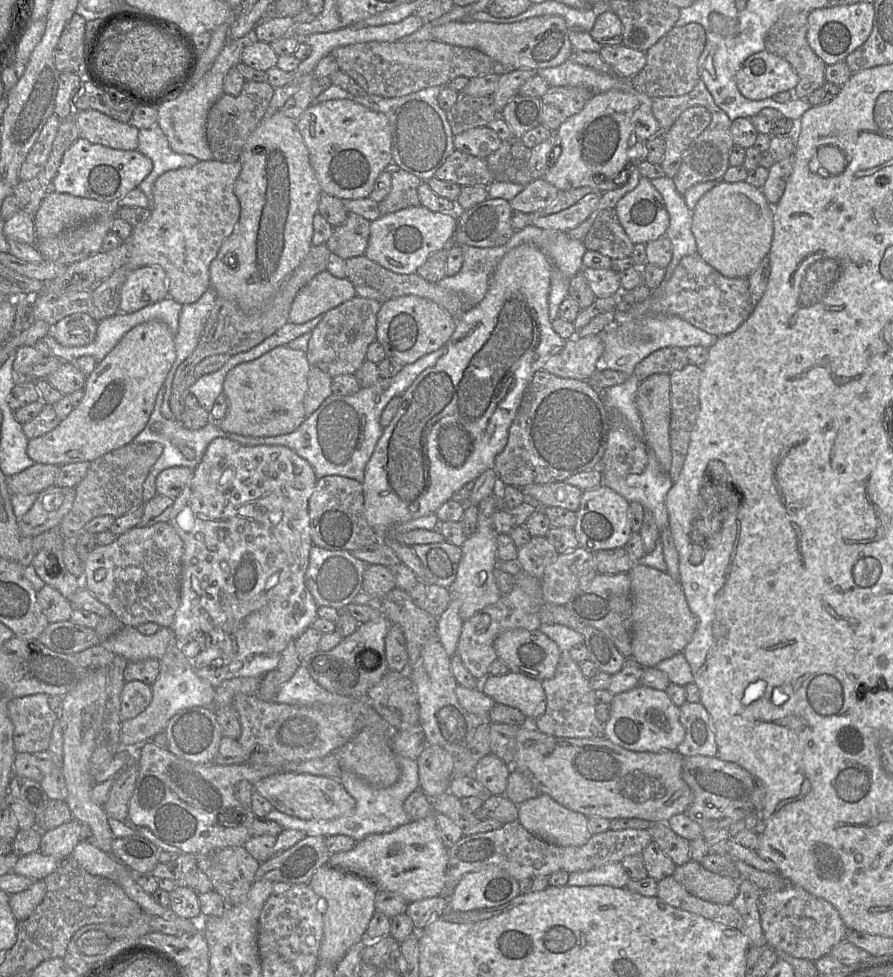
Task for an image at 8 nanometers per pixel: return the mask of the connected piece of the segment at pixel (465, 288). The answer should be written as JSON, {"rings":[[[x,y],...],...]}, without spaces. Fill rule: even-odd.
{"rings":[[[528,225],[521,230],[516,230],[513,236],[503,245],[491,248],[460,245],[463,252],[463,265],[460,271],[453,276],[445,276],[437,284],[447,290],[460,293],[468,302],[468,308],[478,304],[486,295],[492,274],[501,258],[516,246],[531,243],[531,240],[543,233],[543,229]]]}

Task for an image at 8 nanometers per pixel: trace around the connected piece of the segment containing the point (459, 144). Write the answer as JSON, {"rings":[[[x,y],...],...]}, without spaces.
{"rings":[[[488,126],[476,127],[455,135],[455,149],[464,153],[486,158],[496,151],[502,143],[497,133]]]}

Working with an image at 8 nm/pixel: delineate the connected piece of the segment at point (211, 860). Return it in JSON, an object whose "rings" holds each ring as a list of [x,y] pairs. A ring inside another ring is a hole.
{"rings":[[[232,846],[205,855],[197,855],[198,868],[211,880],[213,891],[220,894],[229,906],[235,906],[246,900],[247,894],[256,880],[256,872],[260,866],[244,846]]]}

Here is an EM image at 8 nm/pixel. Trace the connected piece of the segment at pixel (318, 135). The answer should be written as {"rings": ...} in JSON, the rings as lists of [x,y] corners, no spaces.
{"rings":[[[348,99],[314,102],[296,120],[323,193],[342,201],[370,197],[377,177],[392,162],[387,117]]]}

